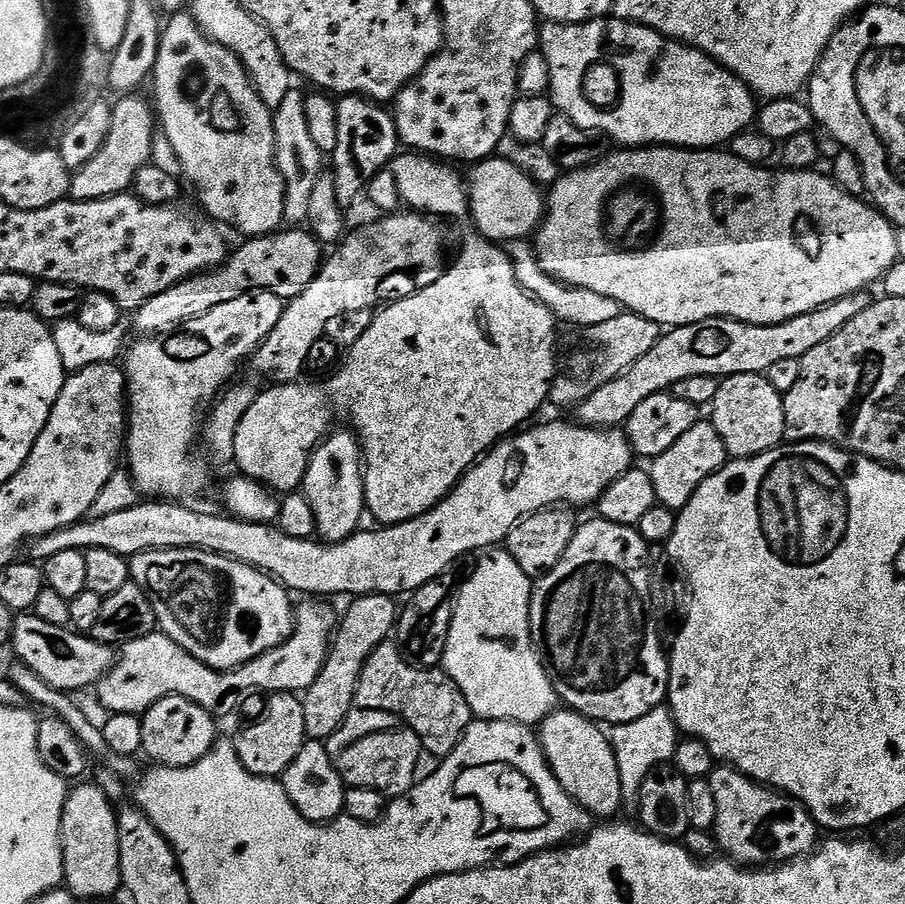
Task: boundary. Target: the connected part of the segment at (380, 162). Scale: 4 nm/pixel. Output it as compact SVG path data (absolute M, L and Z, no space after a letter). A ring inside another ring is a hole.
M341 95L336 105L338 114L338 146L330 153L330 160L336 169L336 189L338 190L338 202L340 207L348 210L359 196L365 195L368 184L379 174L387 169L398 155L398 137L396 135L396 122L391 111L387 107L373 102L367 96L346 96Z

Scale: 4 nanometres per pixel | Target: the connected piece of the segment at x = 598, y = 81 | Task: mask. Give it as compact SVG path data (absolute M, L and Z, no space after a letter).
M611 18L588 20L584 24L548 22L539 29L538 48L549 63L548 92L553 109L579 128L603 132L620 146L716 150L751 124L753 127L758 116L757 97L733 72L727 72L718 61L697 48L670 40L644 24Z

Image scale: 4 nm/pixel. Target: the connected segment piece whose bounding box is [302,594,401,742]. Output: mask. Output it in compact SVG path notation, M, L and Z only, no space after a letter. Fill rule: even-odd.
M382 594L357 596L351 602L353 604L345 610L344 617L342 617L341 620L339 617L338 627L335 629L334 635L330 641L328 657L322 666L322 670L318 674L318 678L314 678L312 685L309 688L305 688L302 693L308 740L328 742L328 739L347 722L348 715L354 712L358 678L362 674L362 670L366 666L370 654L374 654L376 647L385 643L398 628L401 609L398 607L398 604L396 608L397 601L393 599L393 597L383 596Z

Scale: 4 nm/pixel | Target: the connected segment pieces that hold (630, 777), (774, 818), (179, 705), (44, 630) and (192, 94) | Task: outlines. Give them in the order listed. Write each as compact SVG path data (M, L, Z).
M660 705L634 722L613 725L608 737L615 752L615 761L618 762L619 781L622 782L624 798L623 809L637 811L640 806L642 782L652 771L667 765L664 763L669 763L676 755L676 746L680 741L676 720L670 708Z
M718 766L707 779L718 806L714 835L727 855L741 866L779 866L807 857L817 847L818 825L798 800L758 784L736 768Z
M167 696L142 716L142 752L149 756L153 765L161 768L185 768L194 766L216 745L217 717L192 700L181 696Z
M34 614L17 615L10 648L16 651L15 659L30 666L42 682L69 694L77 694L83 688L91 689L99 684L100 679L112 671L118 659L117 649L113 645L100 644L71 627L50 626L50 622L42 622L42 618Z
M181 10L169 15L163 25L150 84L156 87L154 112L163 139L178 156L183 179L196 187L196 196L205 208L201 209L221 225L237 228L244 238L270 236L277 231L286 220L285 186L276 165L273 113L256 92L244 63L226 46L208 39L191 11Z

